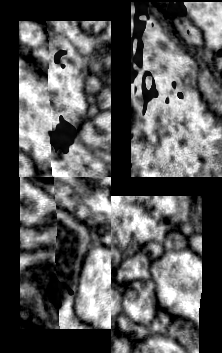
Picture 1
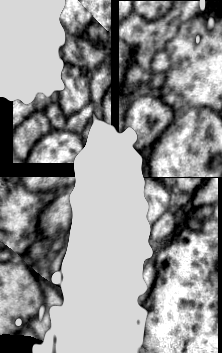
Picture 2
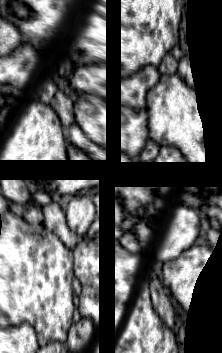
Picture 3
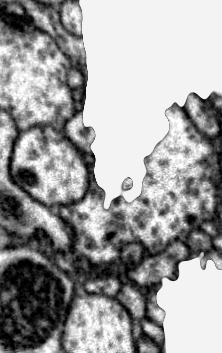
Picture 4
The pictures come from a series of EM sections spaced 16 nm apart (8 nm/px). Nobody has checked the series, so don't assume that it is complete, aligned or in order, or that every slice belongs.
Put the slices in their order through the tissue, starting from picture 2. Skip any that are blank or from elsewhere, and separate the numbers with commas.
2, 4, 1, 3

